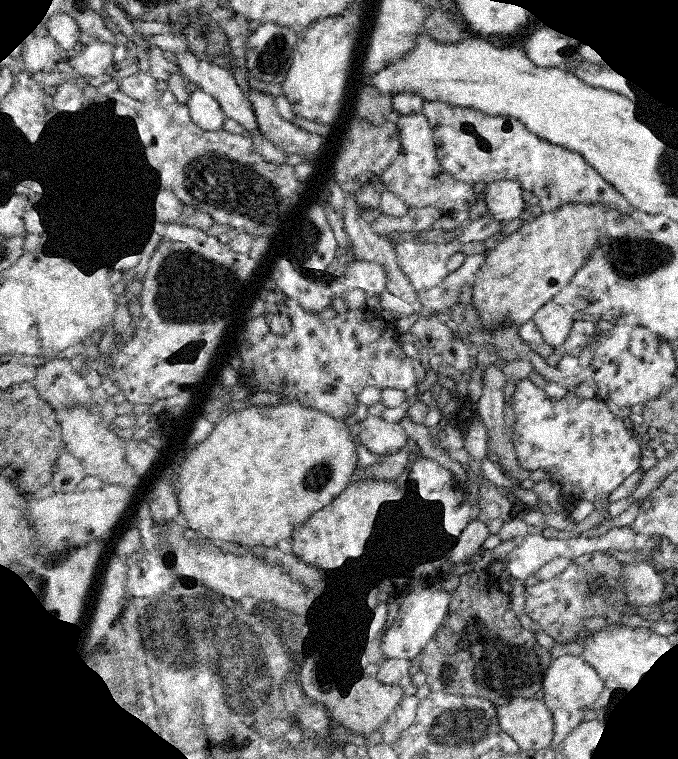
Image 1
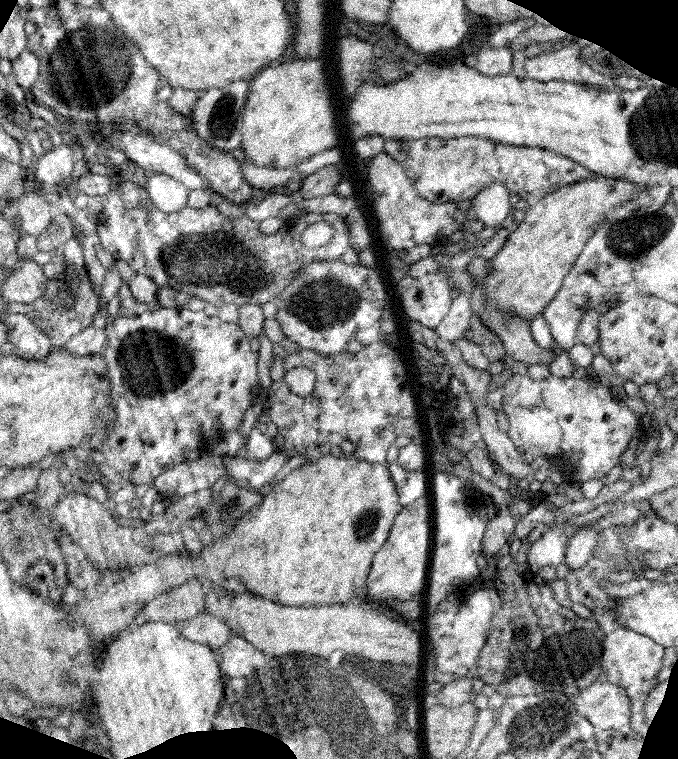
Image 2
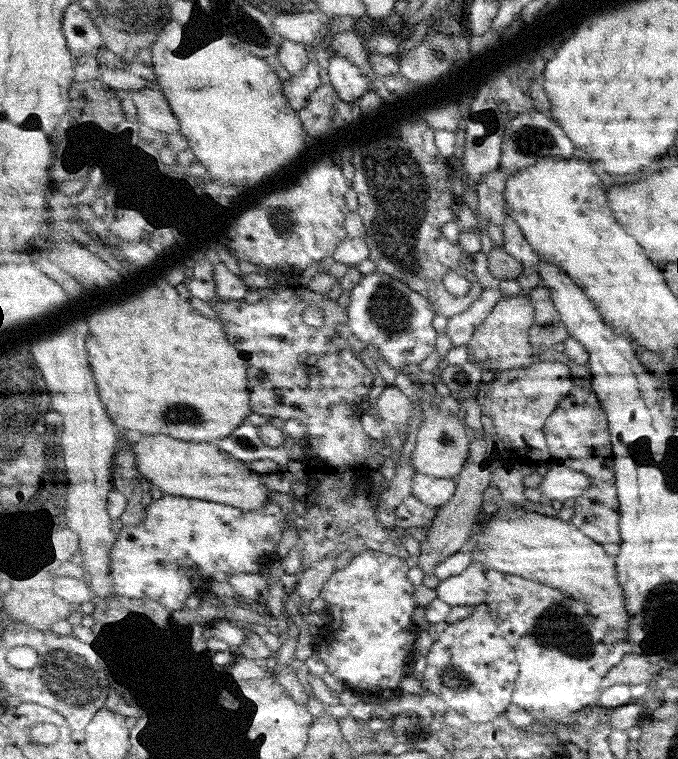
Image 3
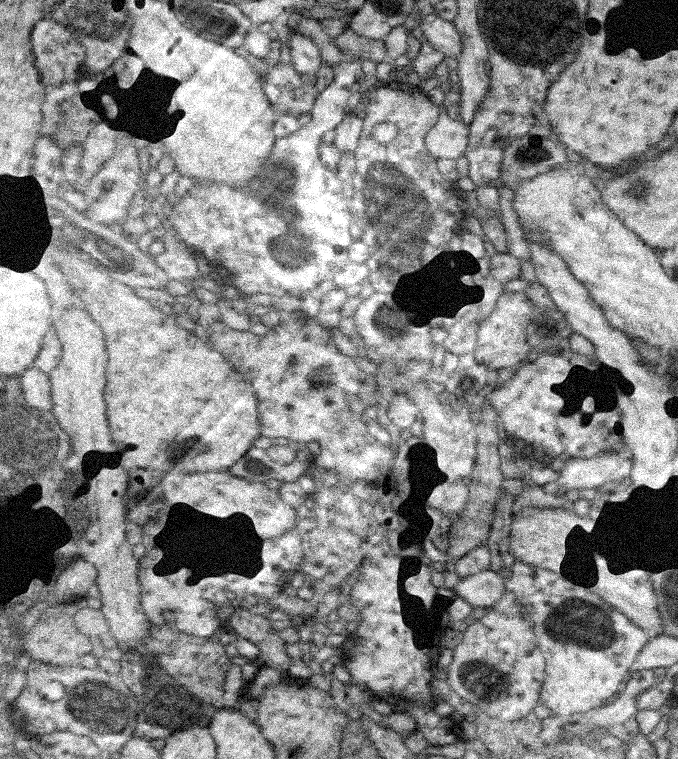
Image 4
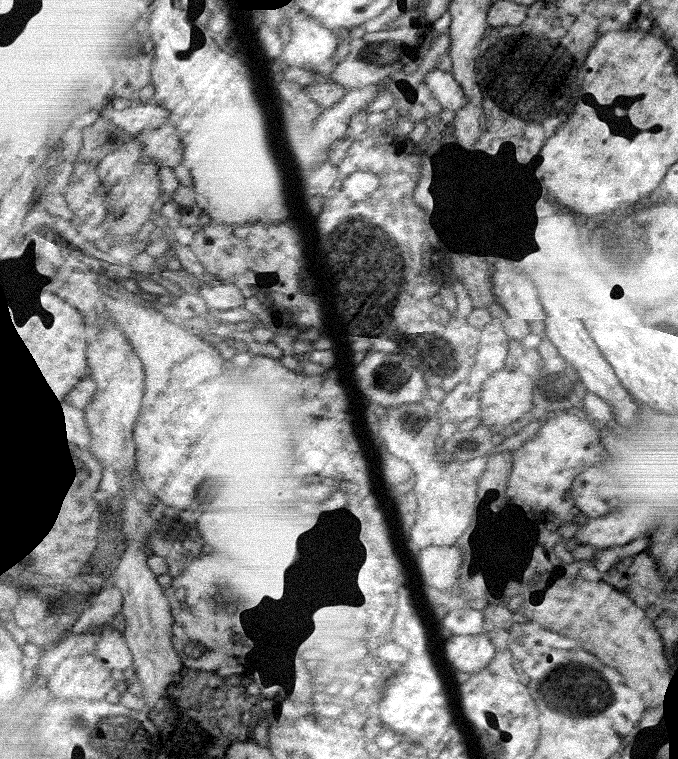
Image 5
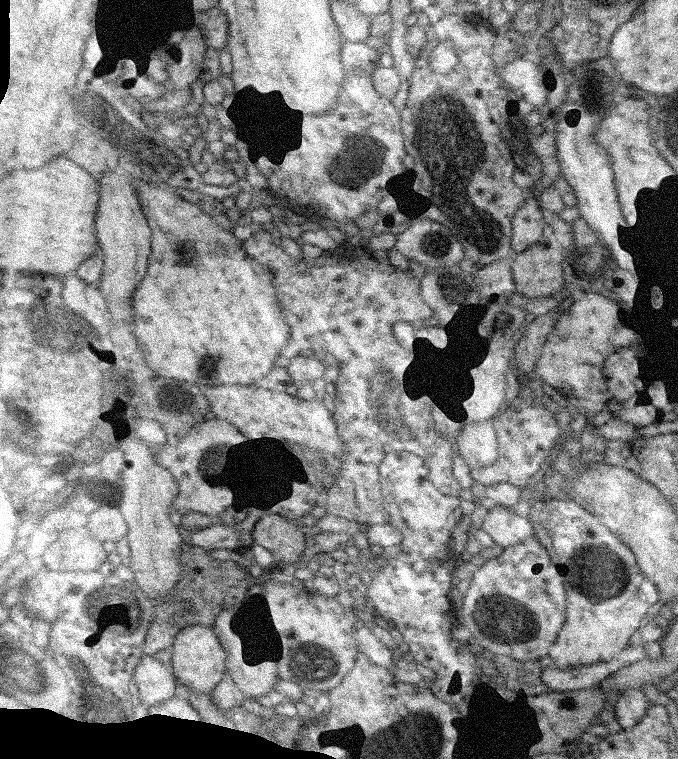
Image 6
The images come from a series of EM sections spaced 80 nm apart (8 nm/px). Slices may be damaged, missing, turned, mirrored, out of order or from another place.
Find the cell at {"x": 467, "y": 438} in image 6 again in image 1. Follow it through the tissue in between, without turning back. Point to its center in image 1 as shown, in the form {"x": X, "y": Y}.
{"x": 442, "y": 298}

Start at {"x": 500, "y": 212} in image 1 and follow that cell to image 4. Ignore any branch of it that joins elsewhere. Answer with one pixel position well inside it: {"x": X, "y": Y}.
{"x": 590, "y": 473}

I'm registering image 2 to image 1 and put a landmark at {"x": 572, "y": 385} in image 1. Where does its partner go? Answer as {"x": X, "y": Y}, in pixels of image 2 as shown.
{"x": 554, "y": 368}

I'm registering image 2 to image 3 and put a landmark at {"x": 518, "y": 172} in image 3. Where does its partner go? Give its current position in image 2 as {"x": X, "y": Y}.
{"x": 245, "y": 140}

